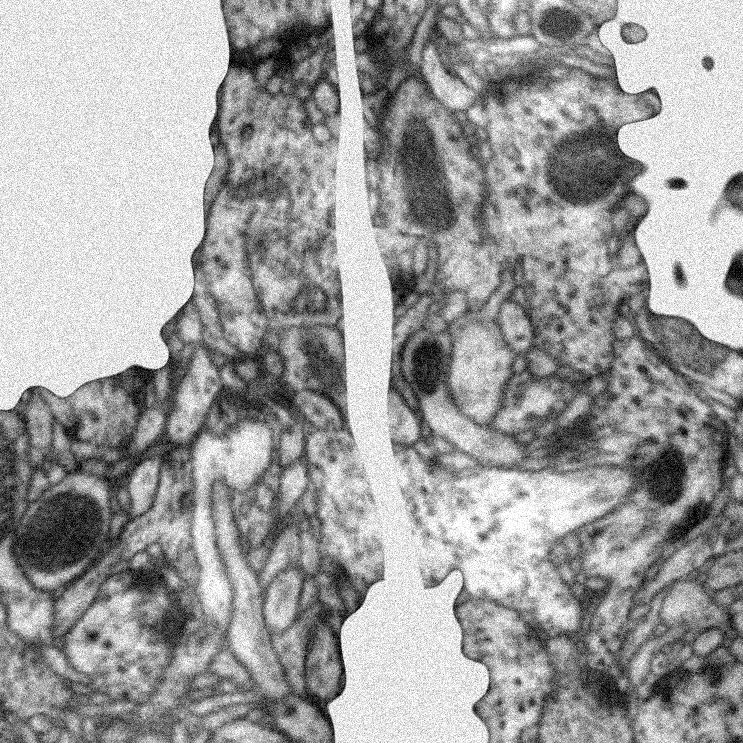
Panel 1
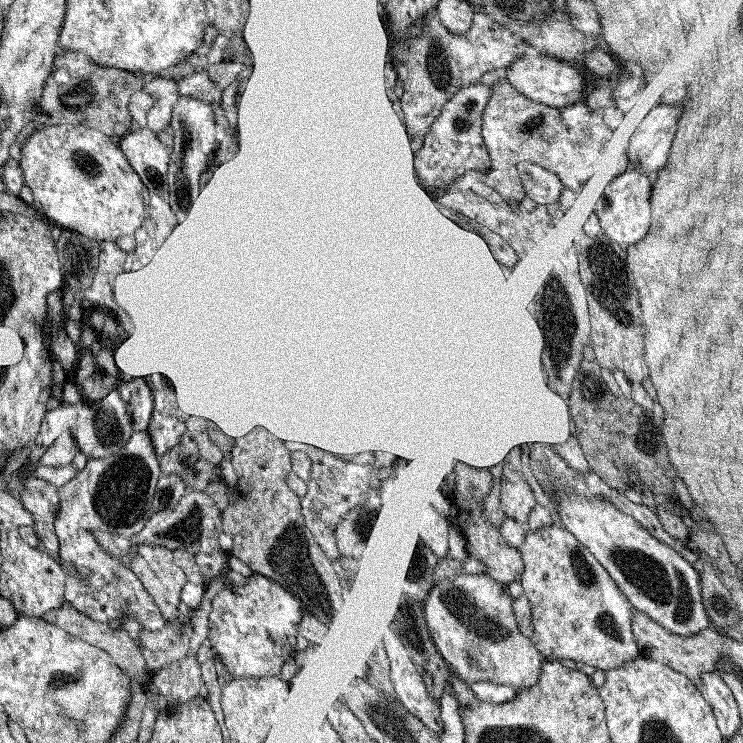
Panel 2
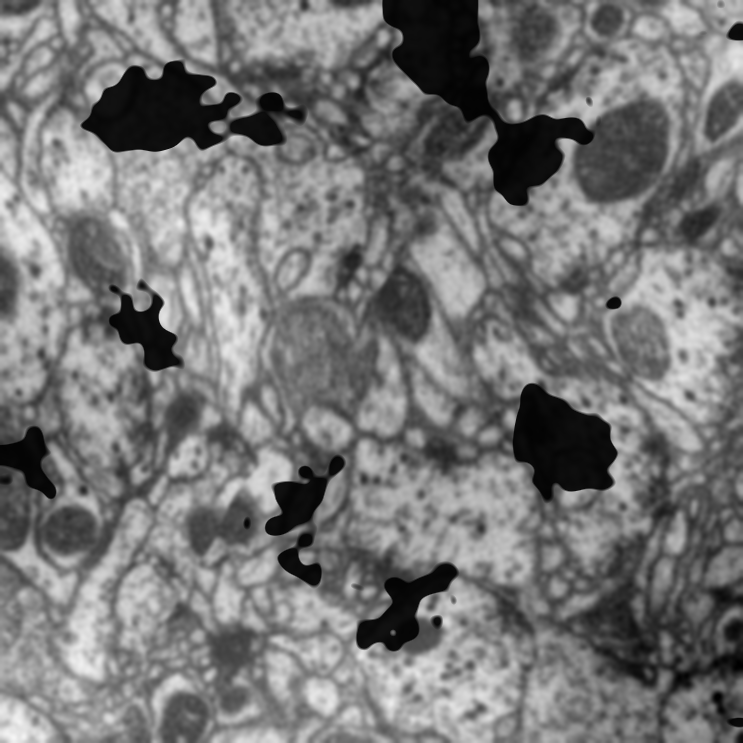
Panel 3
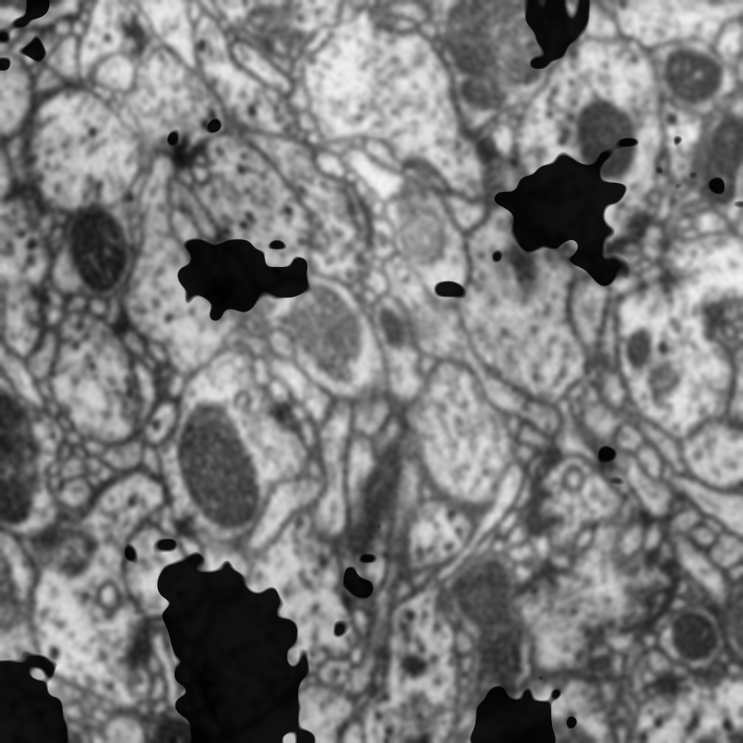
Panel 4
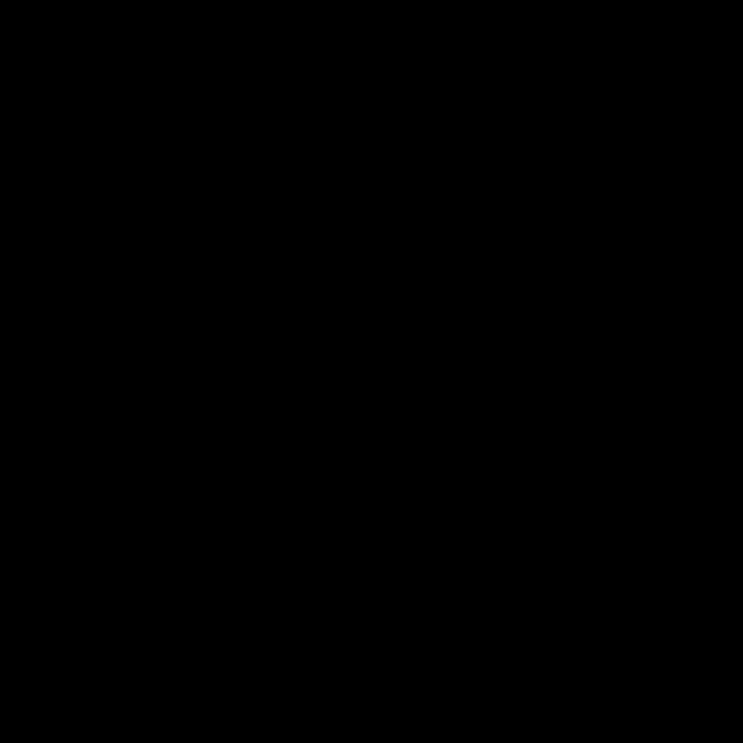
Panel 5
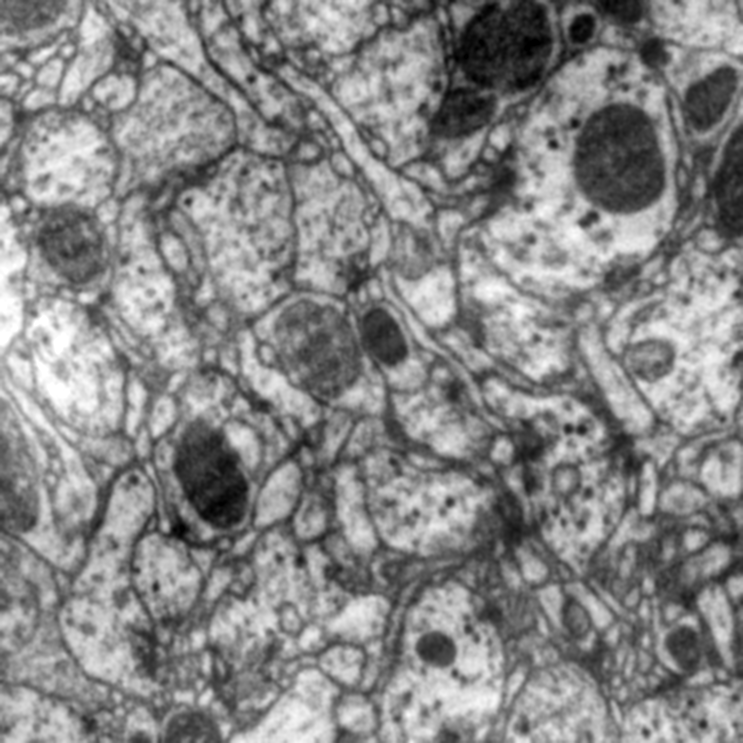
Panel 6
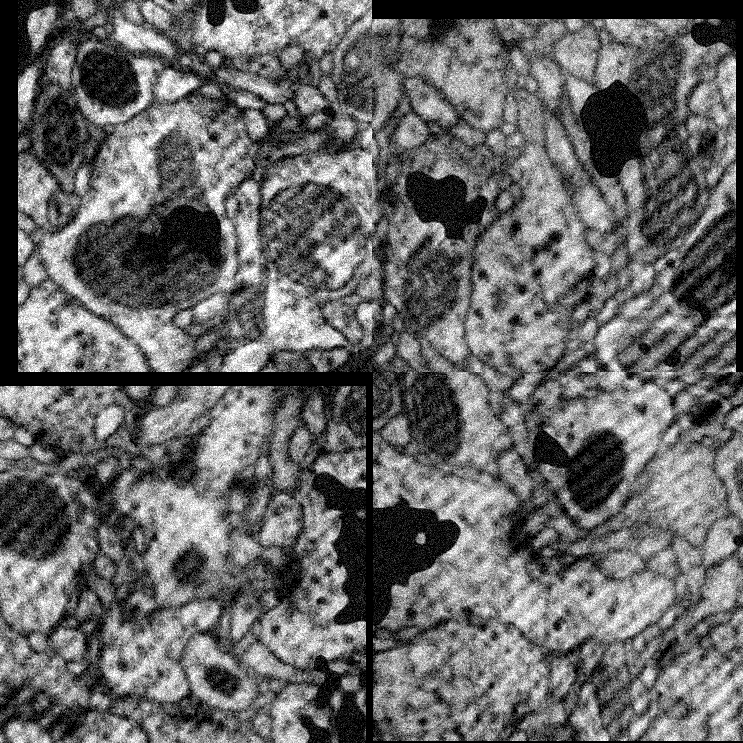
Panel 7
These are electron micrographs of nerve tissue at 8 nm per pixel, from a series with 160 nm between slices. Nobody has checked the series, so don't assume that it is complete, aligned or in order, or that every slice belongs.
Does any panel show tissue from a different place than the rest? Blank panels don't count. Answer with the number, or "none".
2

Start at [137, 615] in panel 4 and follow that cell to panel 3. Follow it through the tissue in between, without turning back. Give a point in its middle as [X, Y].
[89, 635]

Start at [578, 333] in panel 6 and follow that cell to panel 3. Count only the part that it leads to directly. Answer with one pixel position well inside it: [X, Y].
[676, 430]

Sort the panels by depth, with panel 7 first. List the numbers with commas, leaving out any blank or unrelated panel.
7, 1, 3, 6, 4

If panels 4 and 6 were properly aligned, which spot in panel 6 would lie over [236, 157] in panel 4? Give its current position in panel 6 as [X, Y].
[245, 167]

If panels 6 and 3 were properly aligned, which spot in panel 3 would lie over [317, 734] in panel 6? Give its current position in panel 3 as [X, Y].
[306, 718]

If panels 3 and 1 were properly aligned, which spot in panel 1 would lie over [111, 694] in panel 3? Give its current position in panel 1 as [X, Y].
[79, 710]

